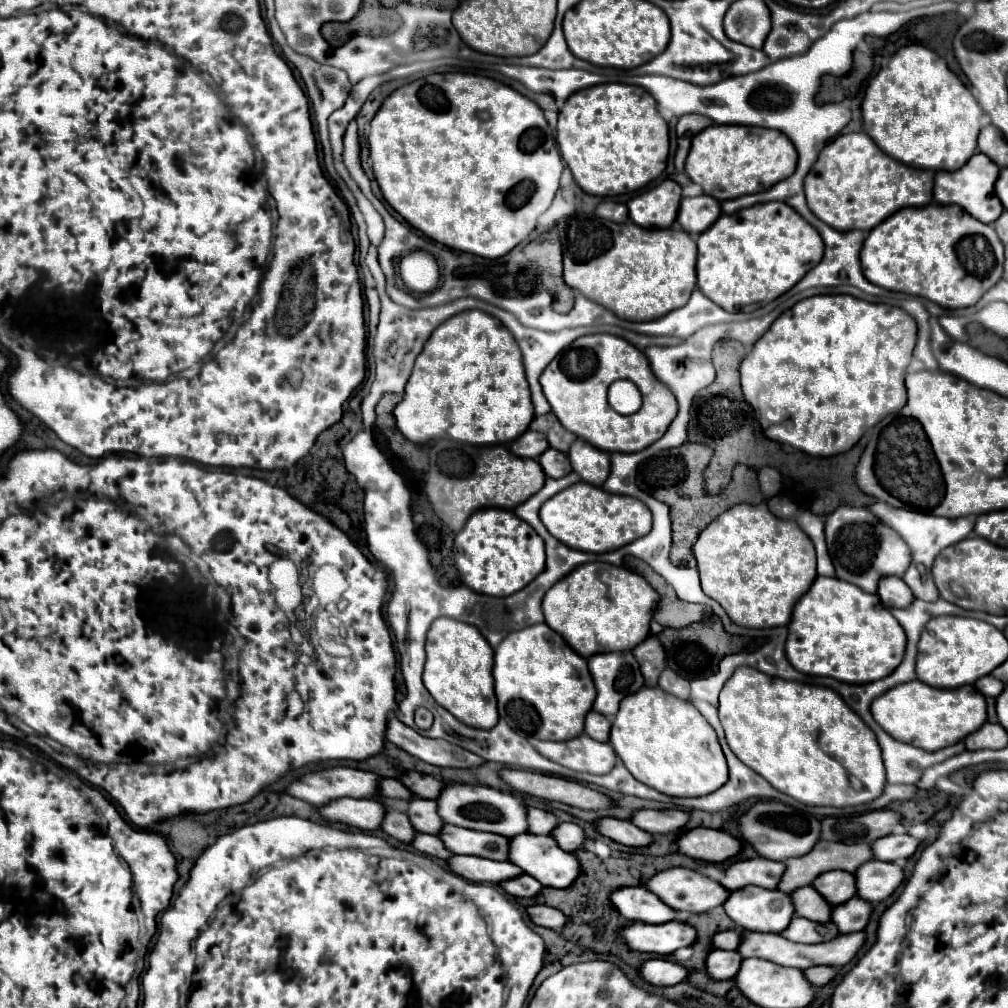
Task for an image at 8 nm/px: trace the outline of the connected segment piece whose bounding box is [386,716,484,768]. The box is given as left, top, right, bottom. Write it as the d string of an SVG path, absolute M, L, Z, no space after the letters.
M396 716L388 718L386 740L398 746L400 750L412 754L414 758L434 764L434 766L450 766L450 768L476 768L484 760L480 756L450 744L448 740L432 740L418 734L414 728L402 724Z

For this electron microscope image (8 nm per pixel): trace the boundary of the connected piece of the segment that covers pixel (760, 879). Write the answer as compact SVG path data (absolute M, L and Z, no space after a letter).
M766 858L738 860L724 870L724 878L720 880L720 884L730 882L722 884L726 890L738 890L744 886L760 886L772 890L776 888L776 882L780 880L782 872L784 872L784 862L768 862Z

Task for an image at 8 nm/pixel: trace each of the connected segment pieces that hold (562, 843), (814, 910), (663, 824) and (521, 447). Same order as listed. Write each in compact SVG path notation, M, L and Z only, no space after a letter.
M560 822L552 832L550 836L556 840L556 844L562 848L562 850L568 850L568 852L574 852L582 846L584 842L584 832L580 826L572 824L572 822Z
M802 886L800 890L794 890L790 898L798 916L814 922L830 920L830 904L828 902L824 904L824 898L812 886Z
M636 810L630 820L650 834L666 834L682 828L688 822L688 814L682 810Z
M526 430L518 440L510 444L510 450L520 458L538 458L544 450L548 450L548 440L542 432Z

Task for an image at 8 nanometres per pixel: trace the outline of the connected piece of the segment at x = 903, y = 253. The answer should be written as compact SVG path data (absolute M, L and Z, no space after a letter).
M956 204L904 208L880 222L860 252L864 276L882 288L922 296L942 308L974 306L1002 278L1004 248L990 224L972 218Z

